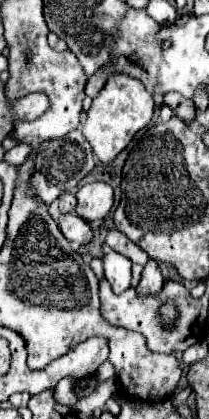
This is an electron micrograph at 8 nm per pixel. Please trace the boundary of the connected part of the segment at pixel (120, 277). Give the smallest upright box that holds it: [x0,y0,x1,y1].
[102,251,132,295]

